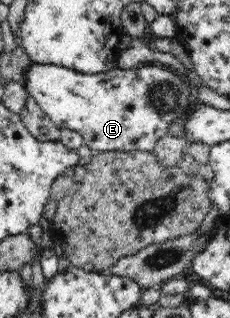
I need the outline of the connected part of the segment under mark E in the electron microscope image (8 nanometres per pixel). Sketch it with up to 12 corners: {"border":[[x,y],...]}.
{"border":[[34,62],[25,90],[100,153],[153,151],[194,105],[171,68]]}

